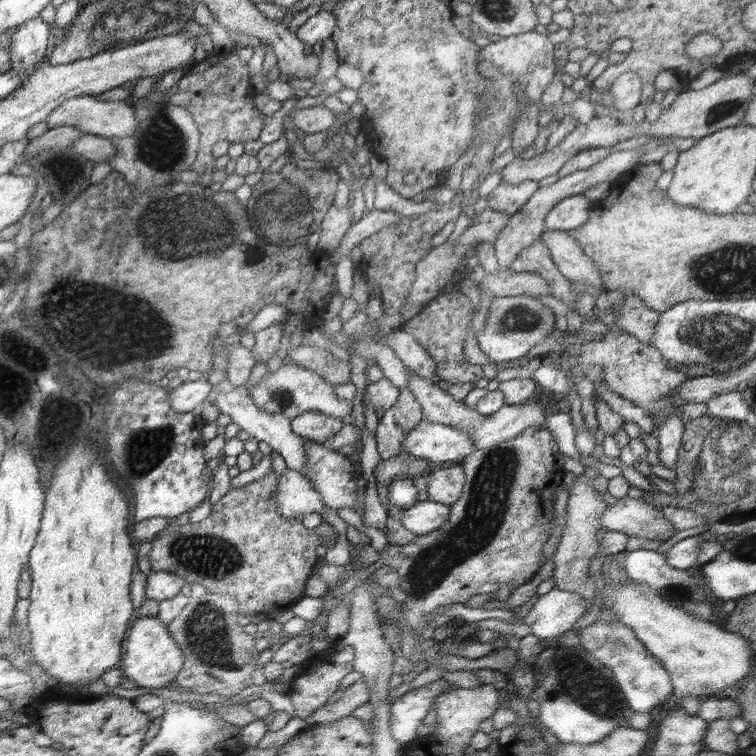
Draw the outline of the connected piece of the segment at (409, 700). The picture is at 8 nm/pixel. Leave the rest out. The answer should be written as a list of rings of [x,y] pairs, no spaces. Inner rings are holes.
[[[438,680],[414,688],[399,696],[391,704],[390,734],[401,746],[412,744],[418,738],[418,726],[432,718],[432,702],[437,694],[452,688],[446,680]]]

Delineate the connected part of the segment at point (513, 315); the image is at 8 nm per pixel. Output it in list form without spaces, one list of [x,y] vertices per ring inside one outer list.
[[[531,296],[494,297],[488,308],[486,325],[477,334],[478,346],[492,362],[506,362],[526,356],[540,340],[556,329],[554,311],[545,300]]]

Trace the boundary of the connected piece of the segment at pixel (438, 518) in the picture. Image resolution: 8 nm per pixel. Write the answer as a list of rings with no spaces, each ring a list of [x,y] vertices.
[[[418,501],[402,513],[400,522],[417,535],[438,530],[449,519],[451,505],[436,501]]]

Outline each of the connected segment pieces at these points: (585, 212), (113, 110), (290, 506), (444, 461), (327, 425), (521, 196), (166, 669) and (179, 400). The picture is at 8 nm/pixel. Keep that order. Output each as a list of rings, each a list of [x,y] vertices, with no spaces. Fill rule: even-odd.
[[[583,194],[561,200],[545,218],[545,228],[550,230],[572,231],[587,223],[594,210],[595,202]]]
[[[98,95],[78,96],[64,101],[48,116],[46,121],[49,129],[64,126],[76,126],[80,132],[92,134],[108,139],[124,138],[136,133],[139,128],[139,120],[135,114],[135,107],[132,103],[123,101],[103,101]]]
[[[289,468],[278,474],[279,481],[272,498],[281,514],[288,518],[302,518],[311,512],[322,515],[326,504],[312,481],[301,472]]]
[[[423,419],[408,431],[401,445],[406,454],[439,465],[458,464],[477,450],[475,440],[471,440],[462,428],[428,419]]]
[[[306,411],[291,419],[291,427],[294,434],[323,444],[330,440],[345,425],[340,418],[332,418],[319,412]]]
[[[504,180],[488,195],[488,208],[496,212],[512,215],[521,209],[530,197],[536,193],[539,184],[536,181],[524,181],[518,185],[506,185]]]
[[[143,617],[134,621],[128,630],[128,639],[124,640],[124,660],[118,668],[140,688],[164,688],[173,686],[185,662],[186,656],[172,638],[168,626],[158,617]]]
[[[193,377],[186,382],[175,382],[170,389],[172,408],[178,412],[198,410],[208,399],[213,386],[203,377]]]

